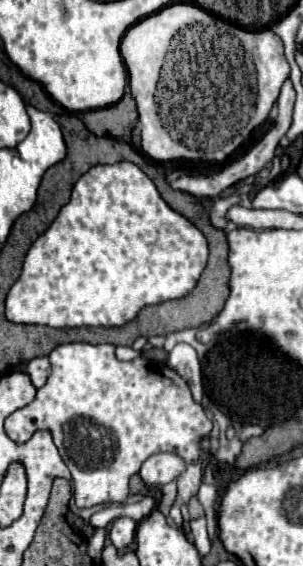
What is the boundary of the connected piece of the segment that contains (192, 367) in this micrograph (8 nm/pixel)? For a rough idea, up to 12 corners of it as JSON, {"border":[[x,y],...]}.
{"border":[[177,344],[167,366],[175,370],[201,402],[201,366],[193,346]]}

